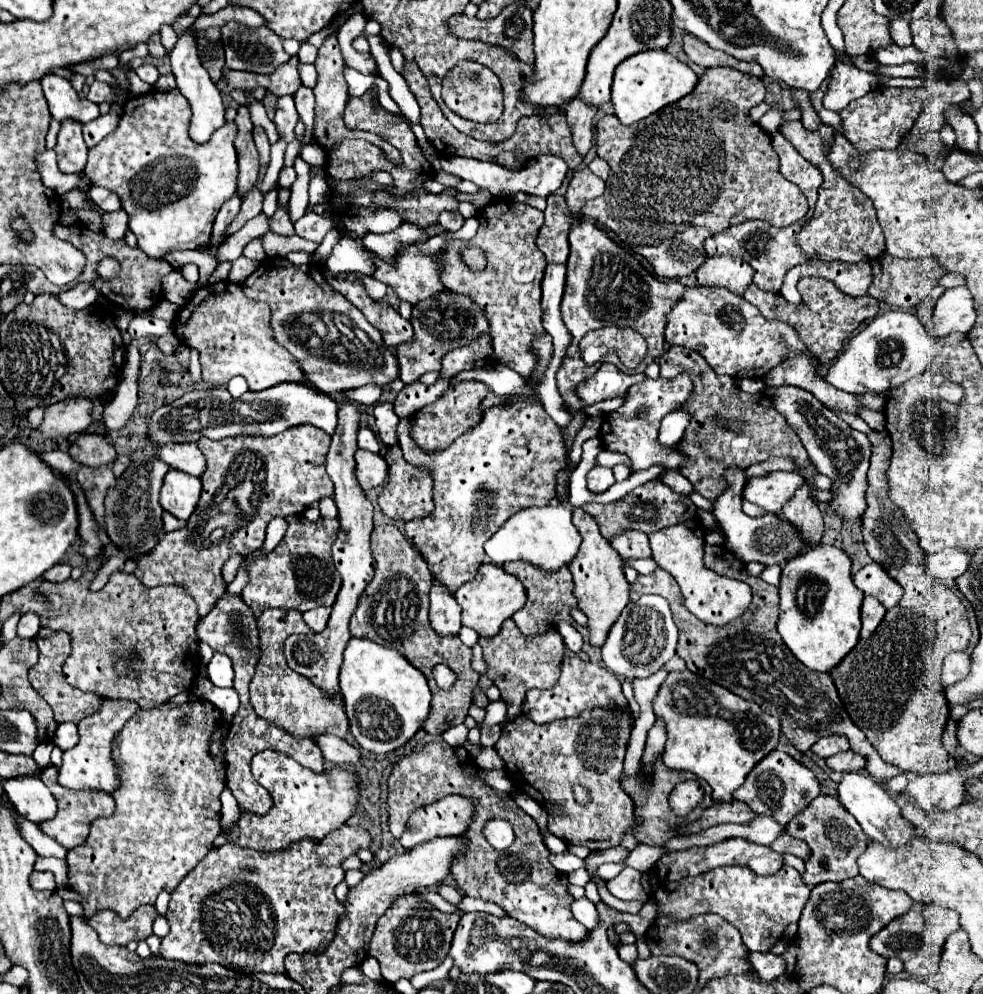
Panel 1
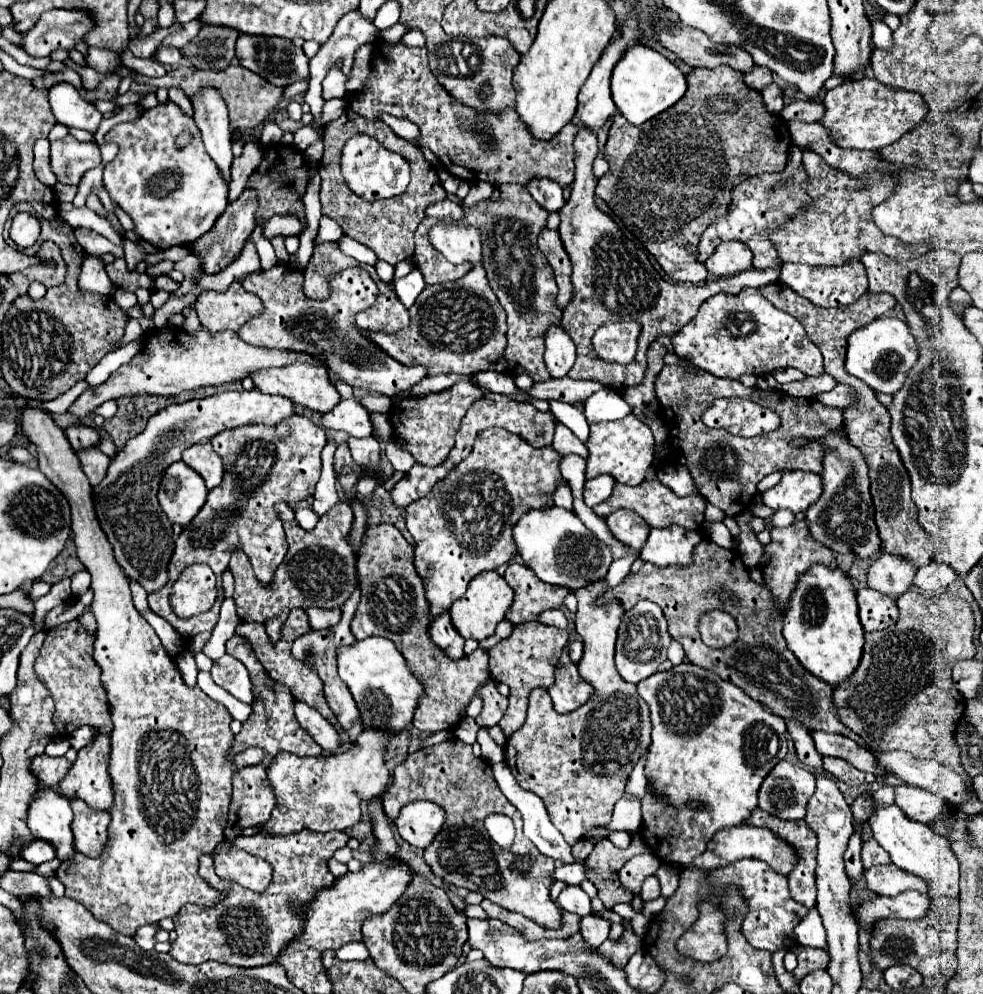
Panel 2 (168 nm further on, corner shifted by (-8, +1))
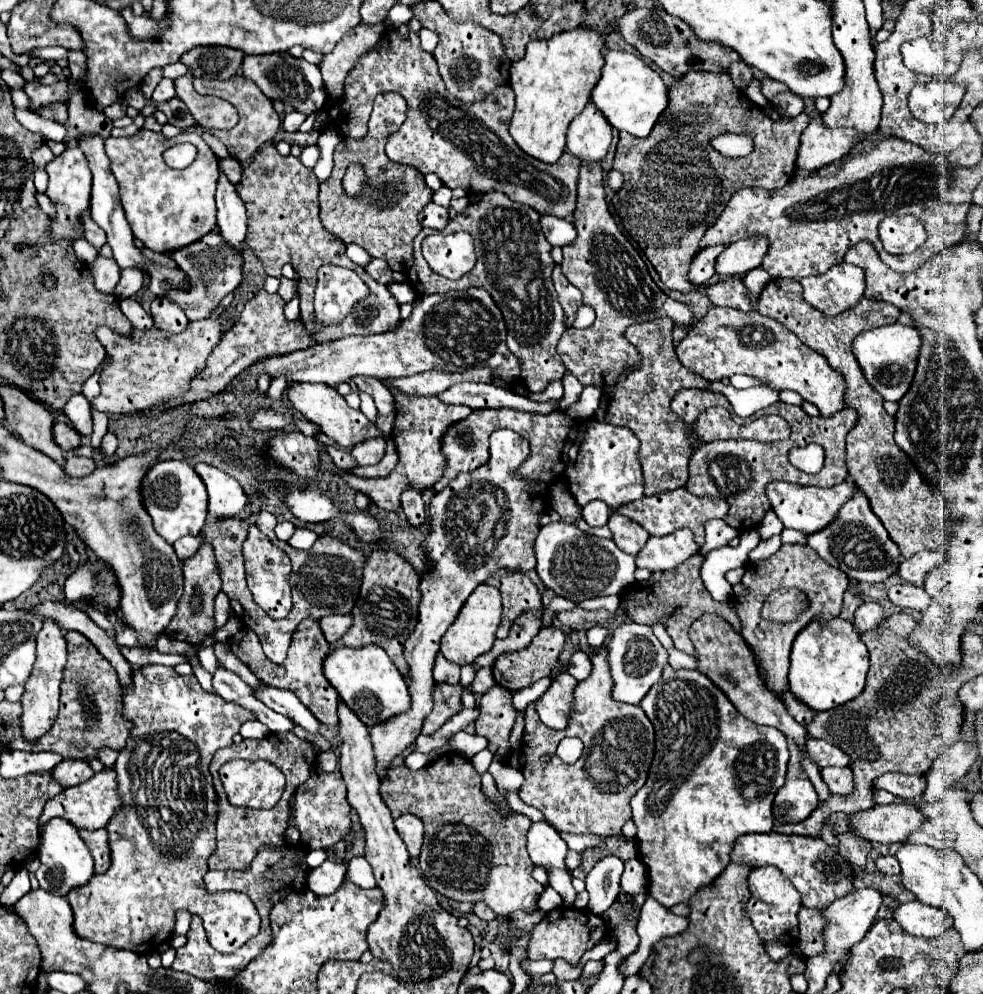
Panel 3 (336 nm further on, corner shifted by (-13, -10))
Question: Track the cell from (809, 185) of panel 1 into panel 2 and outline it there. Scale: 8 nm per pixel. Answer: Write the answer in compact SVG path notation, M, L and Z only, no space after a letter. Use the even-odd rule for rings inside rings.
M792 145L784 171L762 173L758 177L750 177L748 181L740 183L734 189L730 213L726 217L716 219L702 233L698 259L704 263L720 243L742 241L754 253L754 269L780 269L782 259L776 253L776 245L772 243L770 233L778 231L788 215L803 212L813 205L812 198L806 193L806 185L808 185L808 173L802 165L802 151L796 145Z

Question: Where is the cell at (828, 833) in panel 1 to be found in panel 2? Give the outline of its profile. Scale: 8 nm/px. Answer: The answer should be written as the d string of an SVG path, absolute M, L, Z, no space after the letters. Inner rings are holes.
M866 839L862 843L862 865L868 869L874 865L884 865L884 863L890 863L888 853L874 839Z

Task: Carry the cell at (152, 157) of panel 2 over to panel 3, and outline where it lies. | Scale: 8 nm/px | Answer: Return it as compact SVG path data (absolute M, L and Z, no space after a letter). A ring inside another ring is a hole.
M139 130L139 134L135 136L125 136L125 138L107 138L105 140L105 152L111 160L111 172L119 184L119 192L121 192L121 204L125 210L125 216L133 228L135 238L139 238L149 250L153 252L173 252L181 246L193 244L195 240L203 238L205 234L209 234L215 228L215 188L217 188L217 178L219 178L219 170L217 170L217 158L211 152L211 148L203 142L201 136L197 134L179 134L175 138L163 138L157 132L151 130ZM175 144L195 144L197 146L197 158L193 160L193 164L189 164L183 170L173 170L165 164L163 160L163 152Z

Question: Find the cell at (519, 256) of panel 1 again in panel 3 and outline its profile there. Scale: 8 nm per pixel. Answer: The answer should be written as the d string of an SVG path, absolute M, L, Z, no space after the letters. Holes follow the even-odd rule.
M487 192L479 202L469 204L443 228L443 232L467 230L471 234L477 252L475 268L457 282L435 274L421 256L421 240L433 232L437 234L437 230L423 228L413 240L415 262L407 274L411 288L419 296L467 290L471 286L485 288L503 312L507 324L507 346L521 362L521 380L529 392L541 392L551 380L563 378L567 372L565 364L555 352L555 346L565 332L563 308L557 302L557 292L551 282L551 270L555 266L551 260L551 244L545 240L539 220L541 216L533 208L513 202L501 192ZM503 248L507 252L501 252Z

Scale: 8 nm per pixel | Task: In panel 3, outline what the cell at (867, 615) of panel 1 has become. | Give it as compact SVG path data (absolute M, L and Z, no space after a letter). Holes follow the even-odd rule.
M865 602L855 610L855 626L861 634L875 630L883 620L885 620L885 612L877 602Z

